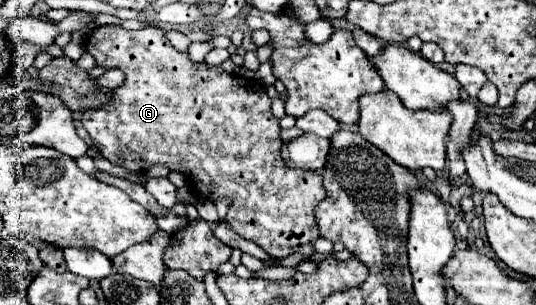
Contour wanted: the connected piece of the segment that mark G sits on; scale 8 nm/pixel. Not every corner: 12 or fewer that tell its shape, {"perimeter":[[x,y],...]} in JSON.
{"perimeter":[[97,26],[125,84],[103,158],[181,172],[271,258],[311,258],[323,176],[291,170],[263,84],[157,26]]}

